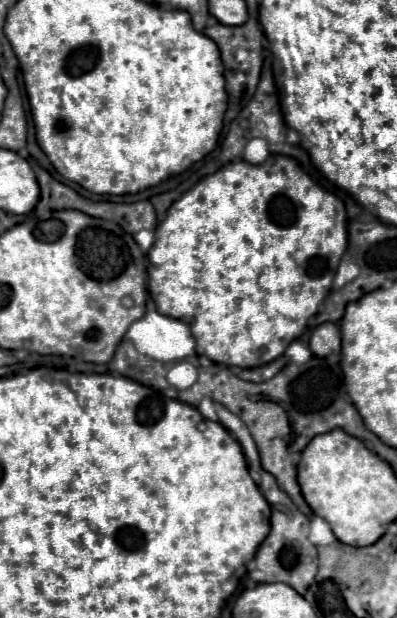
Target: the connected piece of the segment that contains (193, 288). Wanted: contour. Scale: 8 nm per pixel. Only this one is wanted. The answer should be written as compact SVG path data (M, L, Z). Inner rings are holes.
M270 154L258 166L252 166L246 160L236 160L236 162L228 164L226 168L220 168L214 174L202 178L196 186L186 190L168 208L164 222L160 222L158 228L154 230L156 240L148 252L148 260L150 260L148 292L150 292L150 298L154 300L158 312L162 312L164 316L172 316L176 320L182 320L184 324L190 326L190 332L196 340L196 354L198 356L206 356L212 362L218 362L224 366L240 366L240 368L254 368L254 366L268 364L272 360L276 360L278 356L282 356L284 350L288 348L288 344L304 332L308 318L312 318L318 312L320 302L330 292L340 258L348 248L346 226L348 226L348 220L346 220L344 202L338 196L320 188L316 182L312 182L312 178L305 171L302 172L302 168L296 164L294 158L284 156L284 154L280 154L280 158L276 158L276 154Z

